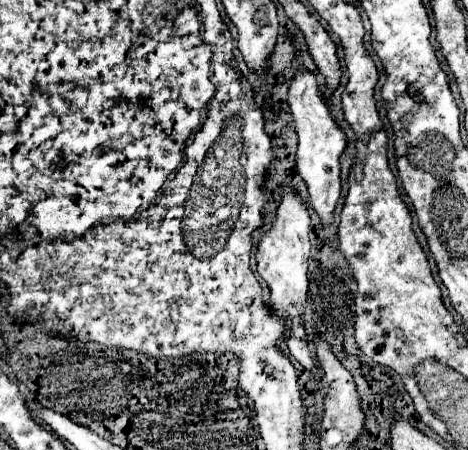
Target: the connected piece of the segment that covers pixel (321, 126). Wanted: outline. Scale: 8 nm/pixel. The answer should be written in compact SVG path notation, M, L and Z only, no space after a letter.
M299 69L289 85L287 103L291 117L295 121L295 133L299 137L297 147L297 173L303 177L309 189L309 203L321 217L323 225L333 223L333 209L341 197L341 179L339 179L339 155L343 153L347 139L345 133L333 123L327 105L321 99L317 75L307 69Z

